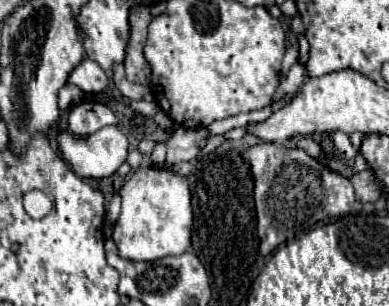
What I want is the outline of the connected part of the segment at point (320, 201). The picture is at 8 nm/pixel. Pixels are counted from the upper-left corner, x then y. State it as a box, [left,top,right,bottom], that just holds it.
[243,142,365,256]

